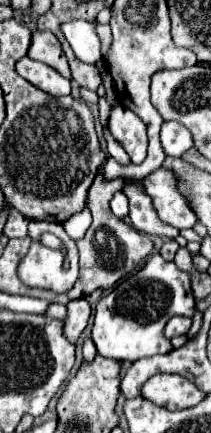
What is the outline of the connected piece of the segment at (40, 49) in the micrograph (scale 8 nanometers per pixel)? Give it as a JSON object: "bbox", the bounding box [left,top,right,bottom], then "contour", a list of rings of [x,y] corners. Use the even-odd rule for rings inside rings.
{"bbox":[30,31,72,79],"contour":[[[34,31],[32,33],[30,59],[42,61],[42,63],[54,67],[62,77],[72,79],[66,55],[64,55],[64,51],[60,47],[60,41],[52,33],[48,33],[48,31]]]}

